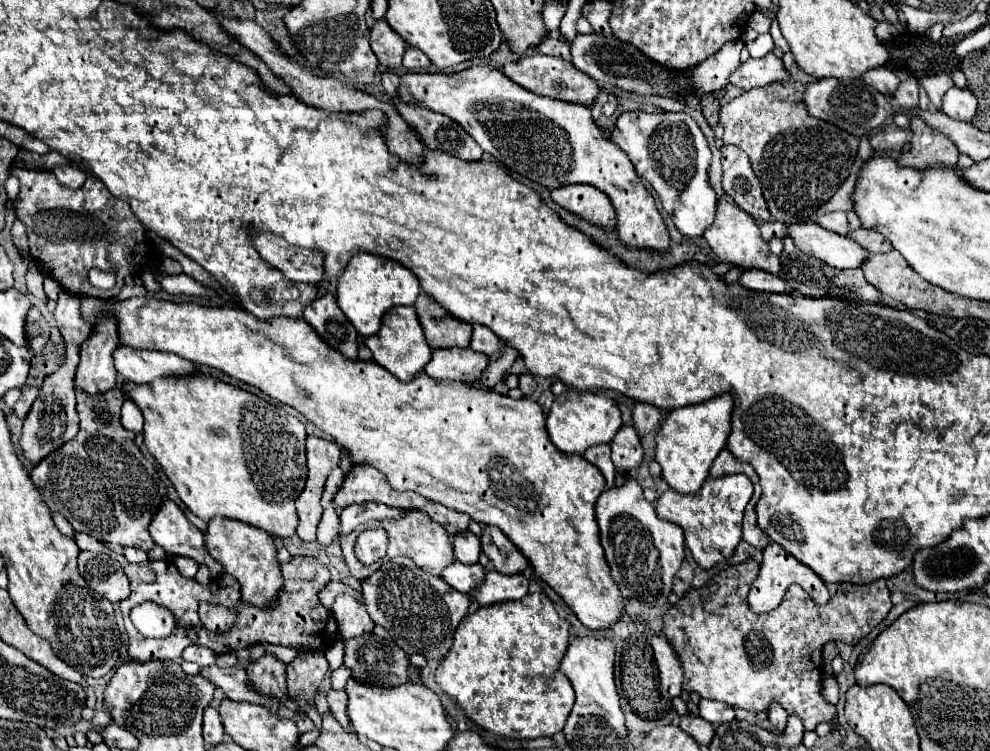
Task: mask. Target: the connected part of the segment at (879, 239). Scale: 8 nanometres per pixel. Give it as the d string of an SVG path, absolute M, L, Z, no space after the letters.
M858 228L858 230L854 230L850 236L852 236L852 240L858 242L864 250L874 252L874 254L876 254L876 252L890 252L890 250L892 250L892 244L890 244L882 234L878 234L878 232Z

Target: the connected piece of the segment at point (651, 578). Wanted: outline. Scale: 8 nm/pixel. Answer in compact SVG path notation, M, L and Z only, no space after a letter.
M628 478L622 488L600 494L596 502L596 522L600 526L606 562L622 596L628 600L636 598L646 606L664 606L684 562L684 534L680 526L656 516L654 506L644 500L642 488L634 478Z

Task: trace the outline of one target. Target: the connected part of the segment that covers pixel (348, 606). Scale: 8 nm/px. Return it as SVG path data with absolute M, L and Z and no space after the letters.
M348 594L336 598L332 612L338 620L338 628L344 638L356 638L360 634L370 634L374 630L374 622L368 616L366 608Z

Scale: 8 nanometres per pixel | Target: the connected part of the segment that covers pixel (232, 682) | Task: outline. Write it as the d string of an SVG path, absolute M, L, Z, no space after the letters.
M208 666L202 670L202 676L212 680L216 688L224 690L224 696L230 700L248 700L250 704L260 704L270 708L272 712L278 712L280 702L274 698L264 698L264 694L256 694L248 686L248 676L244 668L218 668L218 666Z

